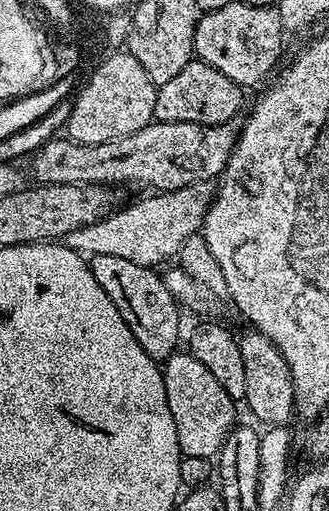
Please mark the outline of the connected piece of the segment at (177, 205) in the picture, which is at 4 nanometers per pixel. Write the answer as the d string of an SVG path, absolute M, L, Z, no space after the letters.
M196 182L187 184L187 188L153 192L138 197L141 199L130 206L122 205L114 209L113 213L95 224L87 224L71 232L63 241L67 248L82 256L119 256L134 264L157 268L160 267L160 262L165 262L168 258L176 259L185 241L204 227L214 197L213 182Z

